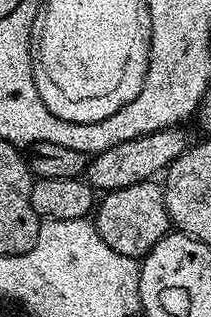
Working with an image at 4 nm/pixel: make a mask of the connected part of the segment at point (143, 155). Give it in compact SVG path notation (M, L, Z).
M173 125L148 135L140 135L136 139L128 139L128 143L116 143L116 147L108 147L108 151L93 154L86 162L85 180L103 194L120 191L120 187L132 187L136 183L155 180L159 174L169 169L170 164L183 151L190 148L192 138L184 130Z

